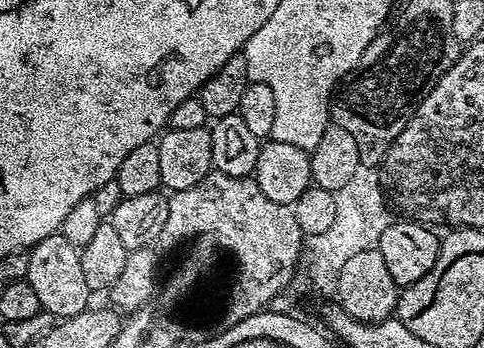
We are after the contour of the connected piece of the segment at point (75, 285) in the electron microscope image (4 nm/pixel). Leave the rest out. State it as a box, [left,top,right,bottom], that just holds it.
[25,232,93,320]

